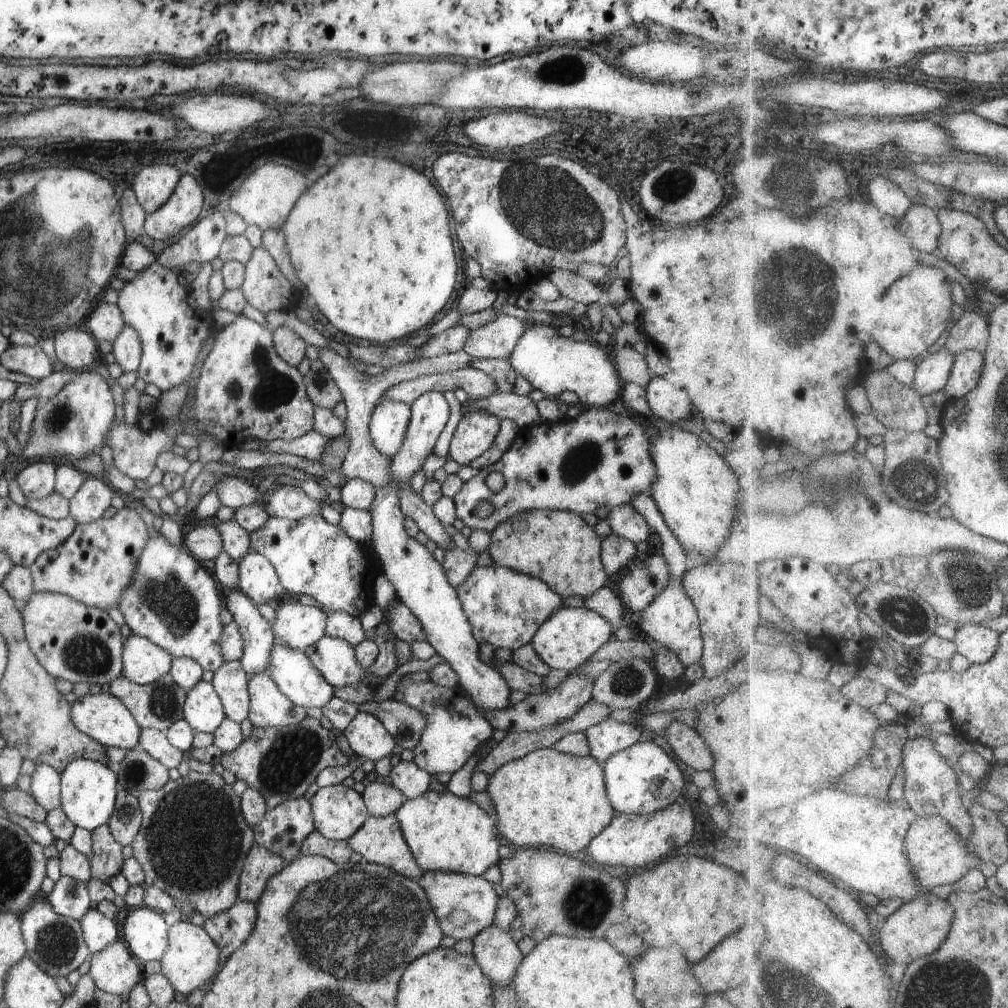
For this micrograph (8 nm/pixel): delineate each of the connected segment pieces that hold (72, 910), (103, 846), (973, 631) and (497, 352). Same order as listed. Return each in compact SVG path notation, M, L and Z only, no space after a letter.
M61 875L52 892L48 894L48 904L56 914L80 921L92 908L92 899L87 885L70 876Z
M102 824L91 831L92 858L89 858L92 867L92 877L102 882L110 882L116 874L121 874L124 856L122 848L110 834L107 824Z
M969 623L958 628L955 641L958 643L959 652L968 656L973 663L987 663L998 654L1001 638L1002 633L993 626L987 628L980 623Z
M498 315L494 321L472 331L463 350L476 359L508 359L530 324L512 316Z

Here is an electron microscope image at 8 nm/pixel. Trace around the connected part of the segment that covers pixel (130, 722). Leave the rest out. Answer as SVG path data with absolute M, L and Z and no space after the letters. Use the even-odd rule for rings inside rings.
M100 692L78 697L76 702L72 704L70 716L72 716L74 726L82 734L90 736L92 740L100 742L102 746L108 746L108 748L117 747L128 751L138 748L138 740L140 740L142 729L138 726L136 720L134 720L134 716L130 714L130 710L113 694Z

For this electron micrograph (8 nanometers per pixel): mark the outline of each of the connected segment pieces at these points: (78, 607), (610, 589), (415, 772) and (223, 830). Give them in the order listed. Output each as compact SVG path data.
M35 592L28 596L20 612L30 650L50 676L73 684L86 682L100 686L122 677L124 638L118 624L102 608L86 606L64 594Z
M613 583L599 588L590 596L586 596L583 602L586 608L602 615L602 618L606 618L615 627L615 632L621 626L625 606L622 604Z
M402 761L392 766L390 774L386 778L391 782L407 799L418 798L426 794L432 782L432 776L426 770L422 770L412 761Z
M190 771L177 780L170 779L158 790L144 791L138 797L142 813L142 826L132 841L134 858L144 871L144 884L163 890L172 896L174 906L180 910L184 904L192 904L194 912L210 918L230 910L239 901L240 872L248 851L255 845L253 827L242 816L240 797L220 774L200 774Z

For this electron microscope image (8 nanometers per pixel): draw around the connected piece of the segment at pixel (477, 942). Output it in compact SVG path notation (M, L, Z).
M494 924L474 936L473 955L493 986L511 986L516 966L524 958L511 932Z

